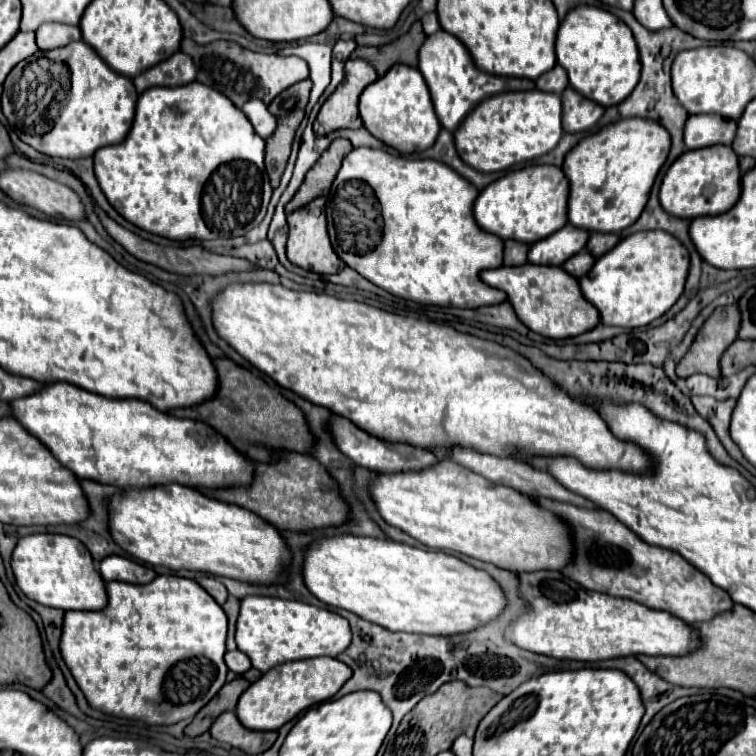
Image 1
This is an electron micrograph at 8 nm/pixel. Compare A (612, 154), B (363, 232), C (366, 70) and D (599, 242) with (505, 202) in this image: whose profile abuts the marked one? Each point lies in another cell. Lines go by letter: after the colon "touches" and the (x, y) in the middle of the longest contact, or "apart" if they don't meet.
A: touches (568, 194)
B: touches (478, 223)
C: apart
D: apart

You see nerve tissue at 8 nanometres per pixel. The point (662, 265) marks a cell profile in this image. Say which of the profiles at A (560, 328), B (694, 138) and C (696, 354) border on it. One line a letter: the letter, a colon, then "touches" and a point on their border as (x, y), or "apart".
A: touches (589, 301)
B: apart
C: apart

